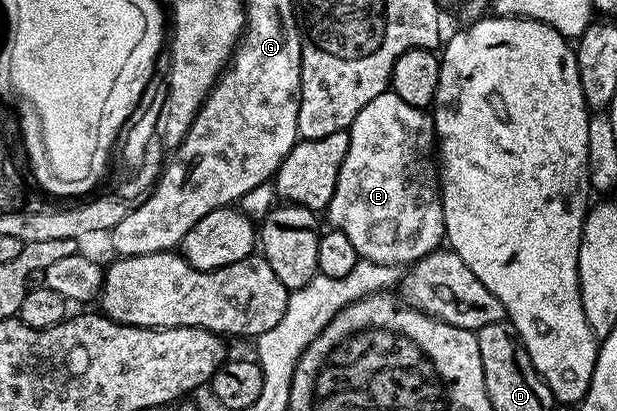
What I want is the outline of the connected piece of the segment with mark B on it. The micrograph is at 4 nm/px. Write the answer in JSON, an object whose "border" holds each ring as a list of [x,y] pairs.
{"border":[[[390,90],[378,94],[378,98],[374,98],[374,102],[370,102],[366,106],[362,106],[362,110],[358,114],[358,118],[354,118],[351,128],[347,129],[350,138],[350,146],[346,150],[346,158],[342,162],[342,170],[338,170],[338,186],[334,186],[334,198],[330,198],[326,209],[326,217],[335,231],[346,234],[346,238],[350,238],[357,257],[365,260],[372,260],[376,264],[387,264],[395,266],[395,264],[404,264],[403,266],[411,266],[416,261],[428,256],[431,252],[437,251],[445,243],[444,234],[444,203],[440,200],[440,178],[438,175],[438,160],[434,155],[434,149],[437,147],[436,130],[434,121],[425,109],[415,108],[406,102],[402,102],[402,98],[398,98],[398,94],[394,94]]]}

